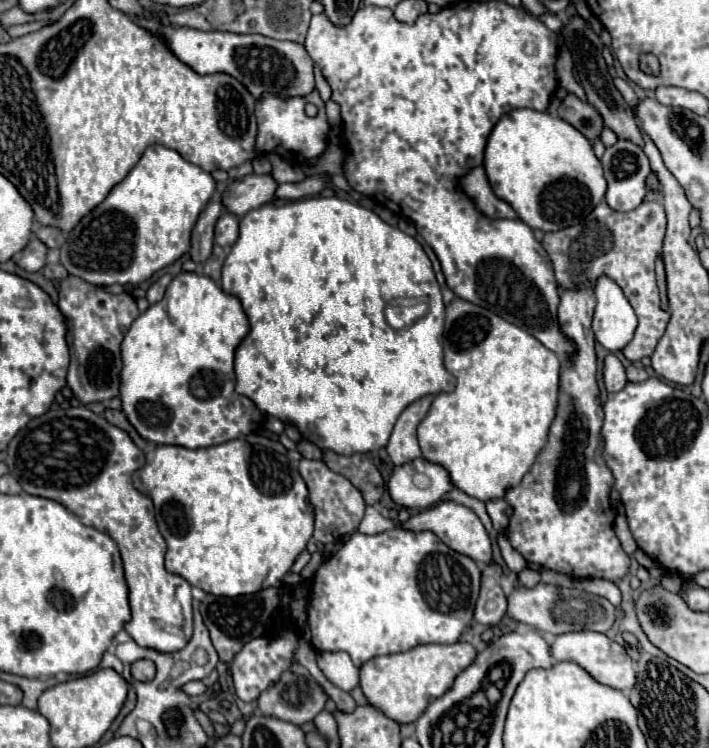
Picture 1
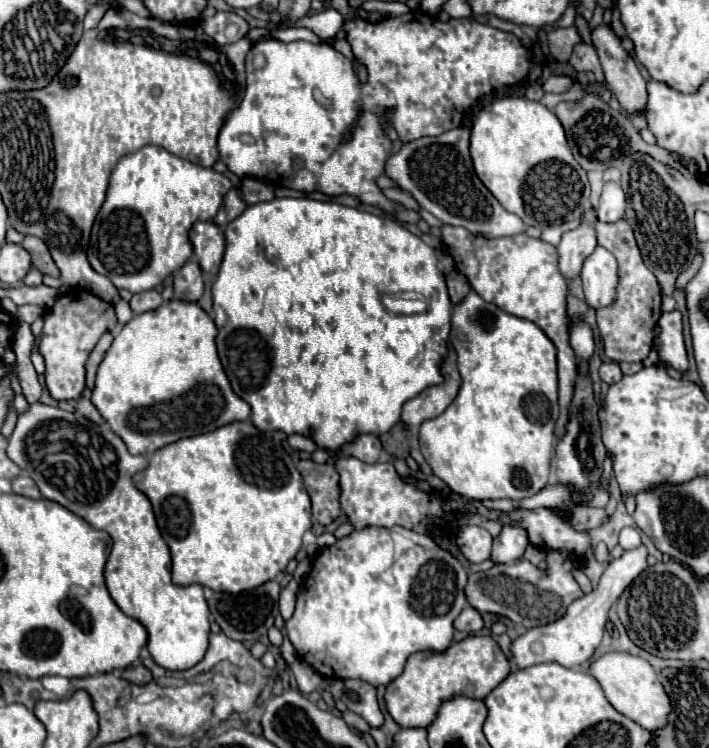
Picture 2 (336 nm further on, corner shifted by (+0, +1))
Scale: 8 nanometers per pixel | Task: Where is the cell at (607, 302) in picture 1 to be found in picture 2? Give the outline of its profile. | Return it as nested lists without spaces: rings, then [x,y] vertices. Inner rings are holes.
[[[597,247],[591,257],[587,257],[583,271],[583,291],[585,301],[595,311],[601,307],[609,307],[617,297],[617,285],[619,285],[619,267],[615,257],[603,249]]]

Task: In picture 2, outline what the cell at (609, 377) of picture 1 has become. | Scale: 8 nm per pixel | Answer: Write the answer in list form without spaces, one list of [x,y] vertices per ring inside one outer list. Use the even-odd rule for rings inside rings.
[[[603,363],[601,365],[601,369],[599,369],[599,375],[601,375],[601,379],[605,381],[605,383],[617,383],[617,381],[621,381],[621,377],[623,377],[623,373],[621,373],[621,369],[619,369],[619,365],[617,363]]]

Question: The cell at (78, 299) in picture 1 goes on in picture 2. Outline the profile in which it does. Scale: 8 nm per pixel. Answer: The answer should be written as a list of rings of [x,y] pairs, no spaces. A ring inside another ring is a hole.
[[[67,291],[45,315],[45,327],[41,335],[39,353],[45,357],[45,383],[53,399],[67,401],[79,399],[85,389],[85,363],[89,353],[95,349],[103,333],[113,333],[119,329],[115,309],[105,299],[91,291]]]

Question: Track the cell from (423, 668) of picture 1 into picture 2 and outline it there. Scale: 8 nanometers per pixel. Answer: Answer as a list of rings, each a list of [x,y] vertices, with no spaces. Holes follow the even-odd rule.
[[[465,637],[443,653],[413,653],[405,663],[403,673],[387,685],[385,707],[395,723],[403,729],[427,727],[435,719],[443,701],[471,693],[473,699],[485,699],[509,675],[509,671],[509,659],[491,637]]]

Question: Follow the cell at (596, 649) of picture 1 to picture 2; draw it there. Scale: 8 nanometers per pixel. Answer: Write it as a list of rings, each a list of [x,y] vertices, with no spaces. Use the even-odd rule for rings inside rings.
[[[611,651],[595,659],[589,667],[589,673],[603,687],[607,701],[619,713],[637,721],[647,731],[655,731],[659,725],[663,725],[663,721],[667,721],[667,709],[671,709],[667,701],[667,693],[663,693],[663,685],[659,683],[655,669],[645,659],[623,651]]]

